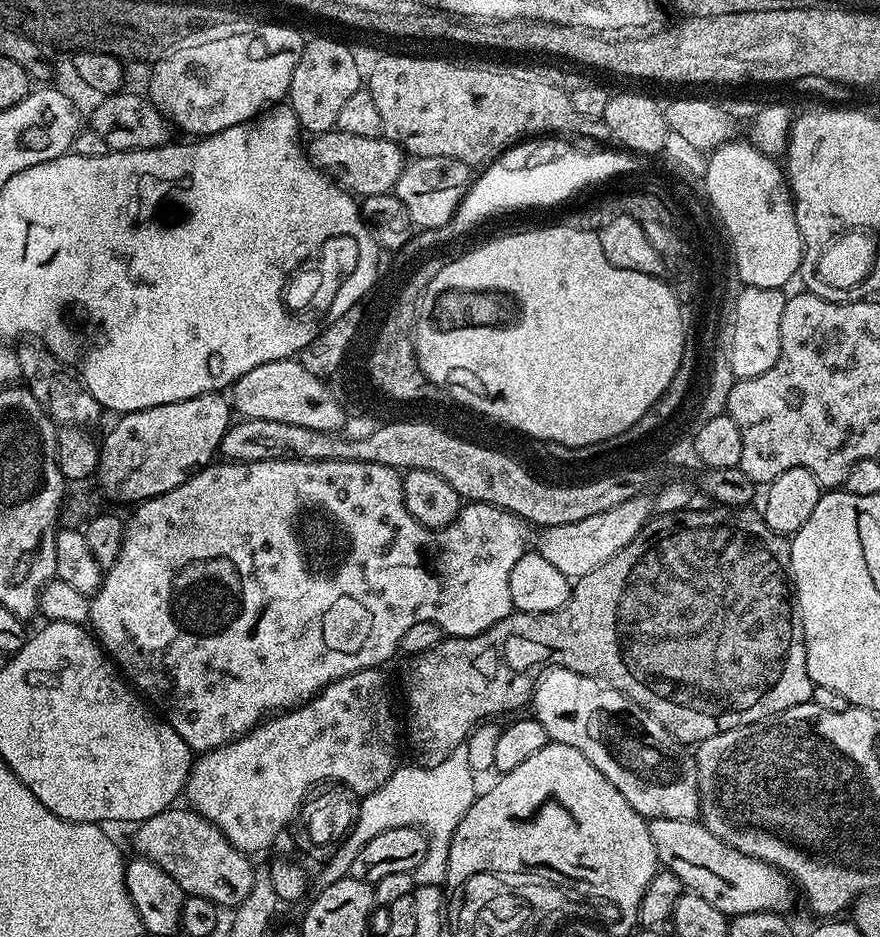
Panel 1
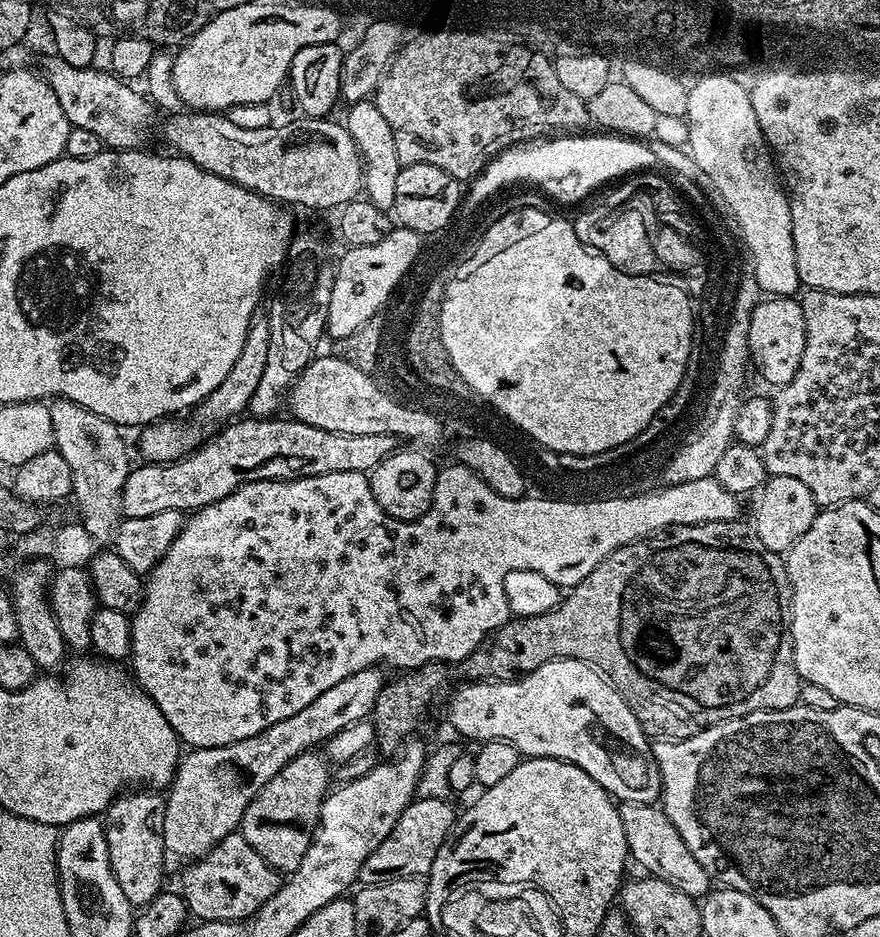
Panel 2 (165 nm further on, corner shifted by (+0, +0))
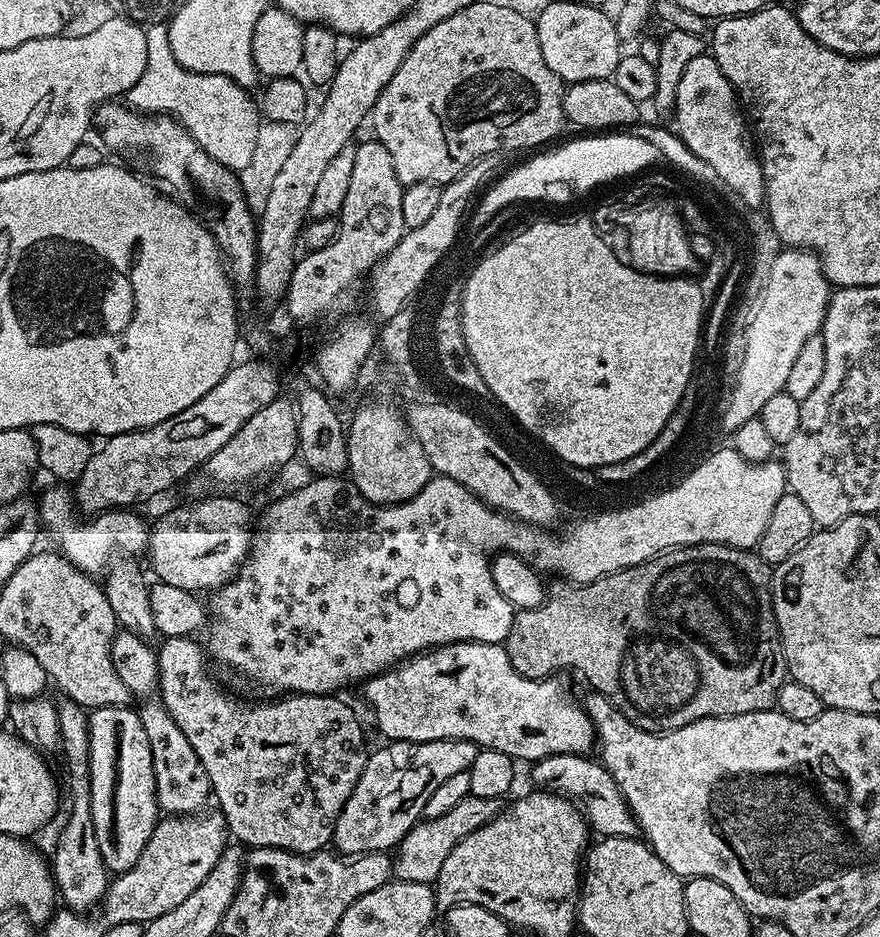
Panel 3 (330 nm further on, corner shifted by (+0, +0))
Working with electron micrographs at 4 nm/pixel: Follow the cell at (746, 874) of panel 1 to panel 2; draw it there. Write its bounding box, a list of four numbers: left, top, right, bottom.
[619,802,709,898]

